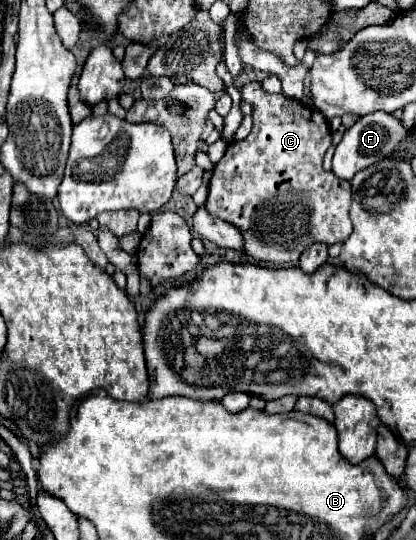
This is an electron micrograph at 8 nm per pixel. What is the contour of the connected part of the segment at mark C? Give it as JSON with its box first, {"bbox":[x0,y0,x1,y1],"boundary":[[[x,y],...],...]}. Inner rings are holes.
{"bbox":[204,82,352,262],"boundary":[[[250,82],[240,88],[242,102],[252,104],[254,128],[248,138],[232,142],[222,160],[214,166],[210,180],[210,192],[204,208],[208,214],[234,224],[242,230],[246,242],[246,254],[266,262],[296,262],[302,250],[314,242],[334,244],[344,242],[352,234],[352,222],[348,216],[352,204],[352,186],[348,180],[336,178],[336,174],[322,168],[322,158],[332,144],[330,126],[316,108],[284,98],[282,94],[268,94],[262,84]]]}

